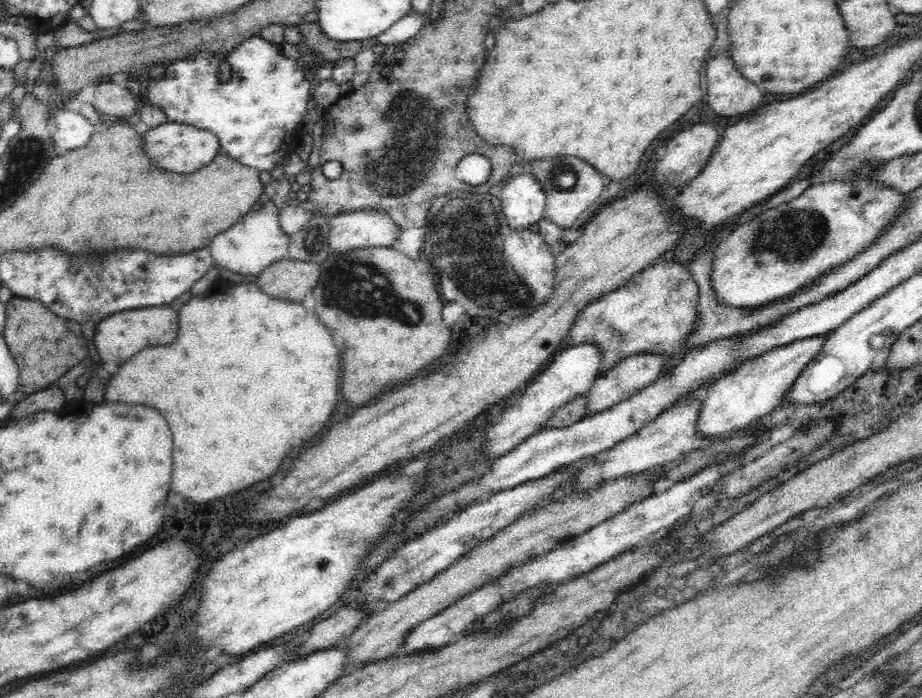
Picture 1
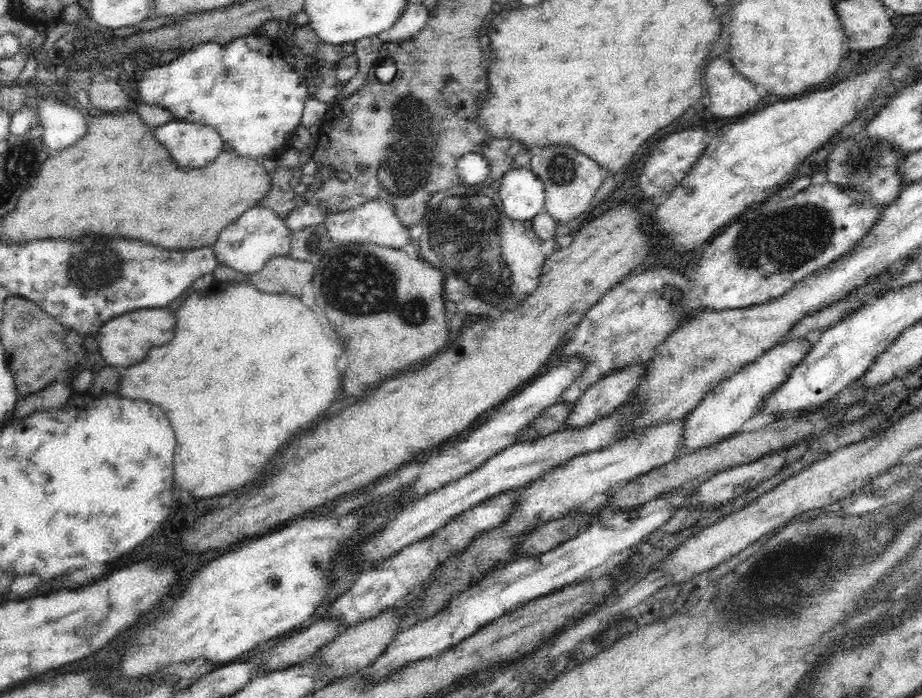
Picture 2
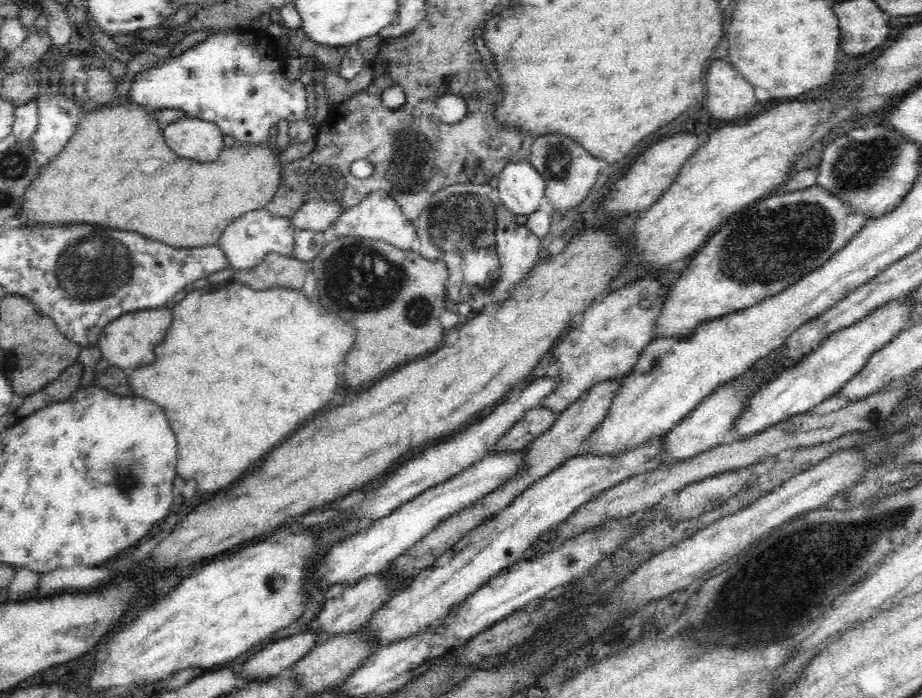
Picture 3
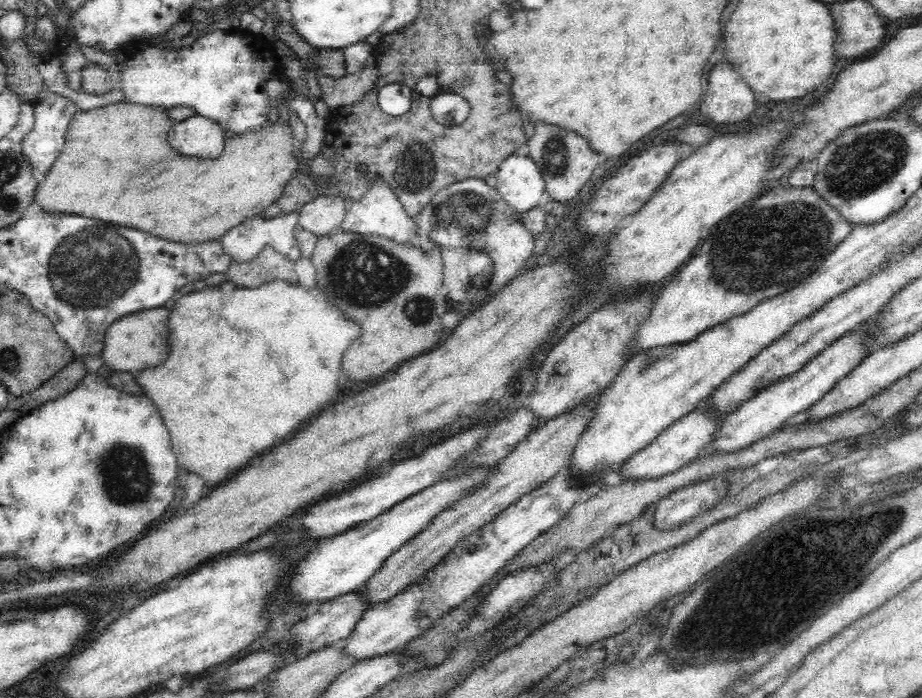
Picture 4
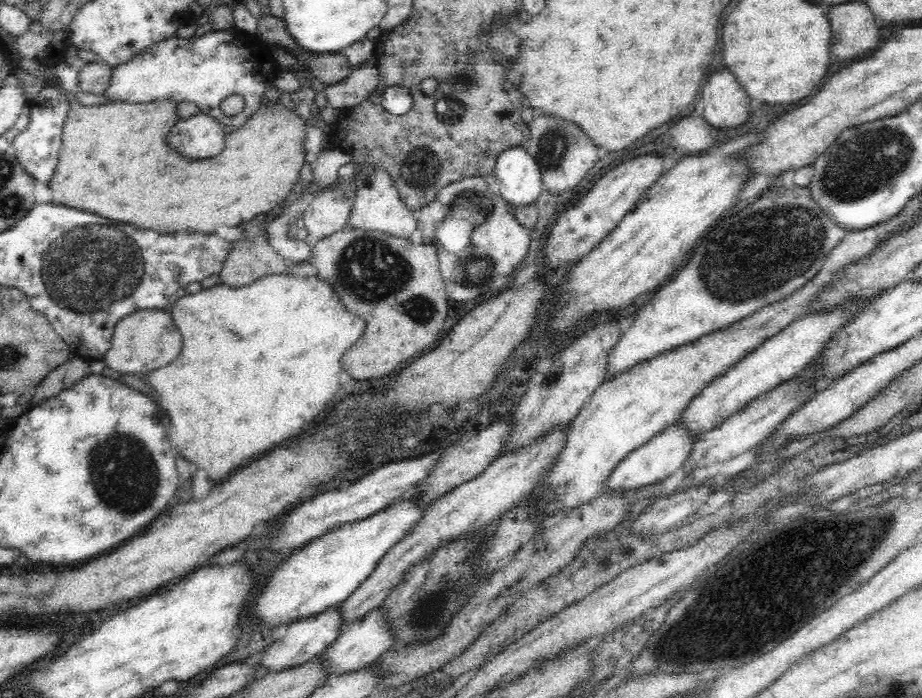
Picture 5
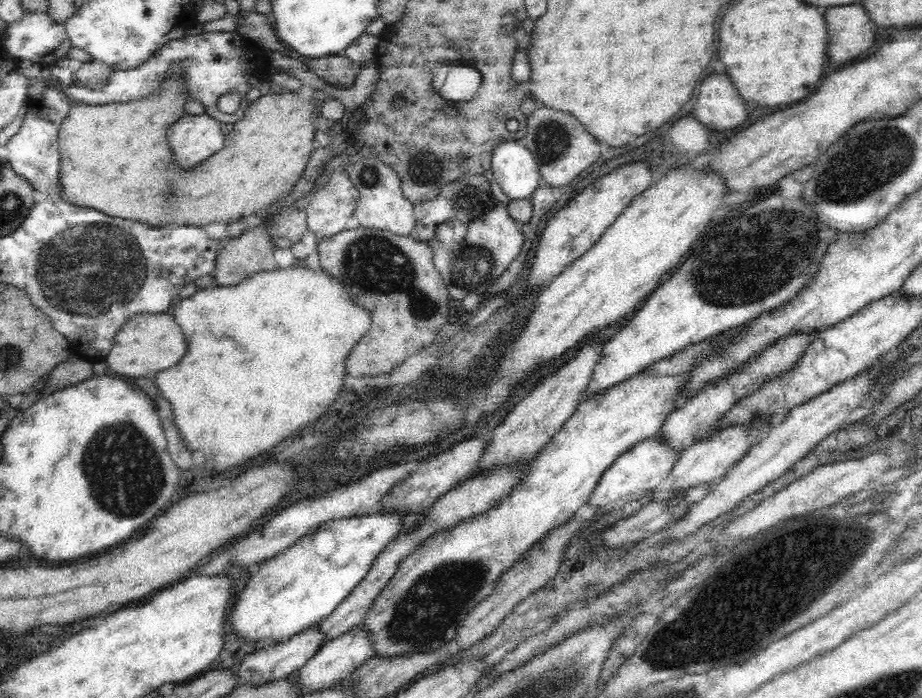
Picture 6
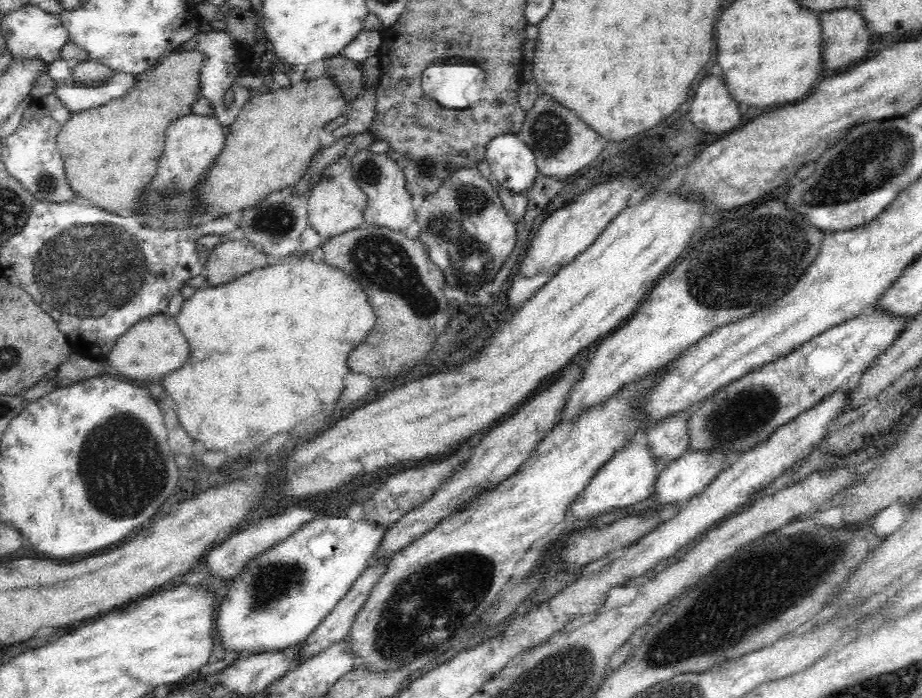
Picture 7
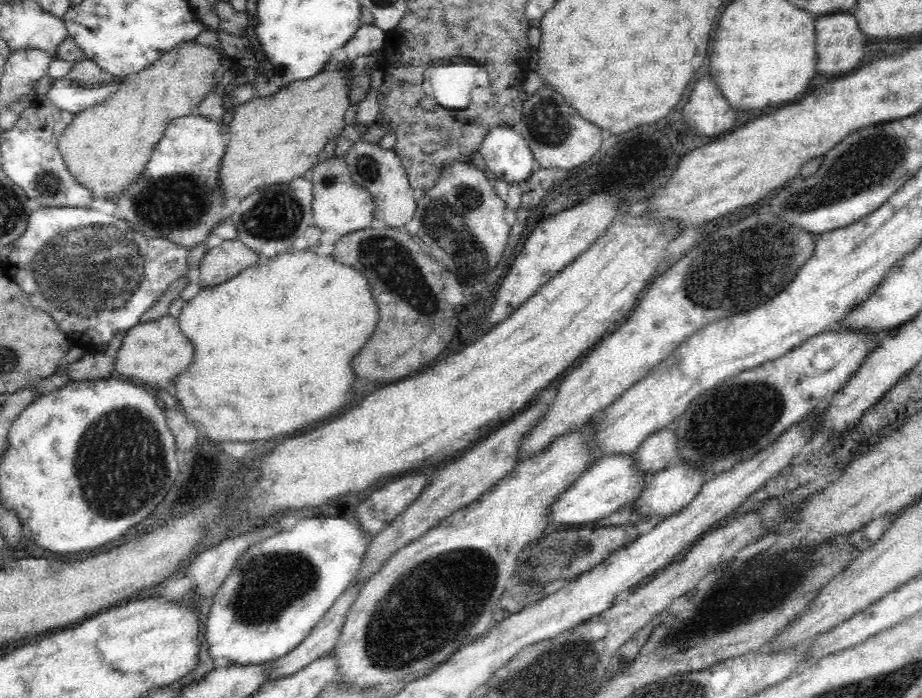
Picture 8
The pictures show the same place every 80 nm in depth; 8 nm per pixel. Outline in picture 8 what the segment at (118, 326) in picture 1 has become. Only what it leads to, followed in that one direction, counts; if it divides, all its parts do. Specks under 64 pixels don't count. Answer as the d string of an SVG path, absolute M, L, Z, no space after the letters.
M168 314L153 321L138 323L123 337L122 345L114 360L114 370L128 379L150 384L154 388L172 388L174 378L182 374L194 356L193 345L178 326L177 318Z

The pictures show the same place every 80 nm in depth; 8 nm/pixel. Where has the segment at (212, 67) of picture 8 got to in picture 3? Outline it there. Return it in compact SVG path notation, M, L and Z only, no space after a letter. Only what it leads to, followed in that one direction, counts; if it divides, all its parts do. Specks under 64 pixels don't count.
M127 100L116 104L115 106L97 108L88 108L88 114L84 116L84 120L79 122L77 132L69 140L62 153L58 153L53 159L44 161L44 165L40 168L33 183L26 188L24 196L22 196L22 208L18 210L18 215L12 225L18 227L38 228L48 224L48 220L94 220L94 224L106 224L108 228L130 228L130 232L142 232L142 236L154 236L154 240L166 240L166 245L182 248L194 248L203 245L216 245L222 231L226 226L232 224L234 220L238 220L242 214L250 212L250 210L258 210L263 208L274 196L274 192L280 186L280 162L276 160L274 152L270 148L223 148L219 157L210 163L198 163L190 159L182 159L165 144L164 136L162 136L162 128L154 121L154 117L150 118L148 110L135 105Z

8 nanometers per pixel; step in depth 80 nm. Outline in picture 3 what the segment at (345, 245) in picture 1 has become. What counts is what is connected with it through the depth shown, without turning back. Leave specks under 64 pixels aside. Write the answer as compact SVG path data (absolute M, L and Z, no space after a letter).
M374 191L367 195L352 208L343 211L330 227L334 230L334 236L338 237L362 237L362 239L384 241L399 249L409 249L415 236L415 223L411 223L398 203L386 195L386 192Z

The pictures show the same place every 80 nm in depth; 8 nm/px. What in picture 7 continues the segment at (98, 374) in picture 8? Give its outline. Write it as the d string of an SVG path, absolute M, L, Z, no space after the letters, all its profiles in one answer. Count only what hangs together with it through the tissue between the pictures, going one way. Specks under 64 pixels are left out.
M72 352L68 360L56 370L56 376L52 382L58 388L76 384L92 377L98 377L98 373L102 366L105 365L105 362L106 359L88 359Z

